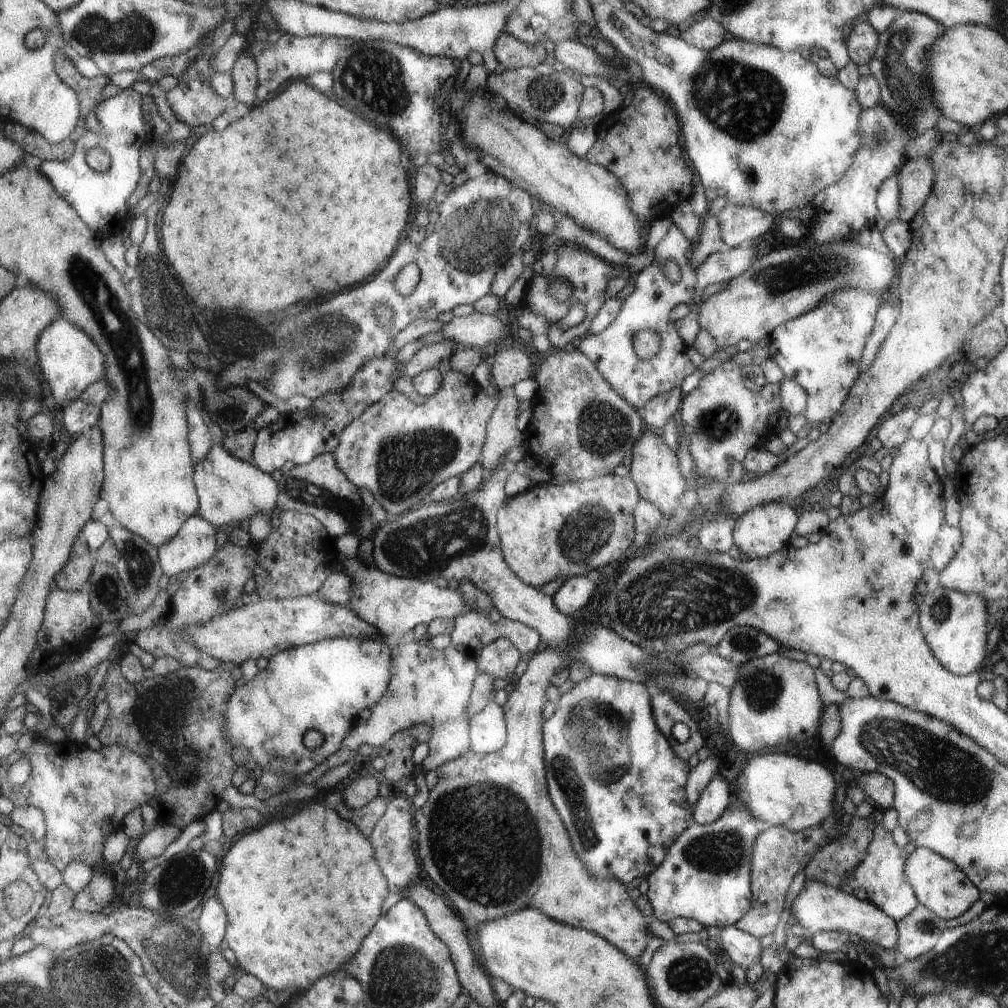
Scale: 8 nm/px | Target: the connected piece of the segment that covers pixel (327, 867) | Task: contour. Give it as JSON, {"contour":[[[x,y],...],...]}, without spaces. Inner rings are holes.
{"contour":[[[321,800],[319,802],[311,802],[309,806],[305,806],[301,812],[285,818],[285,820],[273,820],[267,826],[257,828],[255,832],[245,834],[237,844],[231,846],[231,850],[227,852],[227,856],[221,862],[221,874],[219,874],[219,890],[217,890],[217,898],[223,902],[225,912],[229,916],[229,926],[227,926],[227,934],[225,940],[229,942],[229,946],[235,950],[237,954],[237,964],[245,973],[255,975],[265,986],[275,991],[287,991],[294,997],[300,995],[305,990],[309,990],[319,978],[323,978],[329,972],[339,970],[347,960],[351,960],[359,948],[361,942],[369,936],[369,932],[373,930],[373,926],[377,924],[377,920],[383,914],[383,902],[389,896],[389,888],[387,888],[387,880],[381,872],[381,864],[377,860],[375,848],[370,837],[365,835],[356,824],[349,819],[341,818],[336,810],[328,807]]]}

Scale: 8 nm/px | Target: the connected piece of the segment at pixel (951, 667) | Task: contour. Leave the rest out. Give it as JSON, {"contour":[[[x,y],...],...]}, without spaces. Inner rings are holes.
{"contour":[[[938,587],[933,592],[922,594],[917,616],[926,648],[946,671],[957,675],[969,674],[983,667],[992,656],[987,650],[990,628],[987,604],[981,594],[965,594]]]}

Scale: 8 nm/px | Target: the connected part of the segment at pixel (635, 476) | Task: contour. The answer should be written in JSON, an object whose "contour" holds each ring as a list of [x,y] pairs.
{"contour":[[[645,428],[639,438],[633,442],[630,451],[629,478],[635,484],[639,498],[653,504],[662,515],[674,514],[678,509],[677,502],[681,494],[689,488],[683,476],[679,474],[675,455],[675,452],[661,440],[658,432]]]}

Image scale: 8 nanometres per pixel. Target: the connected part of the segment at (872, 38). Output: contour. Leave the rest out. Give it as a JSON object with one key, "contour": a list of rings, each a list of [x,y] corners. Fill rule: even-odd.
{"contour":[[[853,22],[845,46],[848,57],[853,64],[867,64],[878,41],[878,32],[875,32],[869,23]]]}

